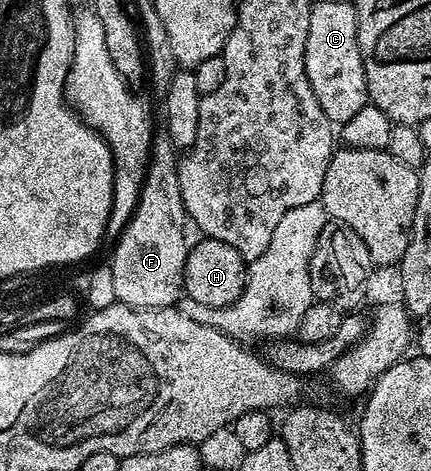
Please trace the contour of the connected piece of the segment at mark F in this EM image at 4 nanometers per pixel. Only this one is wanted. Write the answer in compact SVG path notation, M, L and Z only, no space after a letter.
M154 134L153 148L149 150L149 164L145 170L145 180L141 186L137 207L114 246L117 248L113 251L111 266L115 277L115 297L118 303L126 303L129 307L137 307L140 311L174 306L183 295L185 262L189 256L190 244L185 243L187 216L183 205L183 193L179 189L178 162L178 148L174 147L168 134Z

